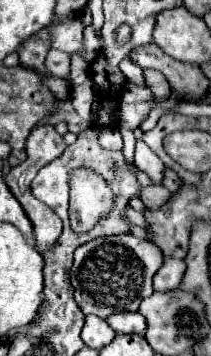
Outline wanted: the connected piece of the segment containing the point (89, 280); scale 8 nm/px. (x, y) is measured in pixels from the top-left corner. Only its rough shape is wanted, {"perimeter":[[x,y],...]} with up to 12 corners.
{"perimeter":[[132,234],[90,240],[70,270],[76,304],[136,312],[164,254]]}

